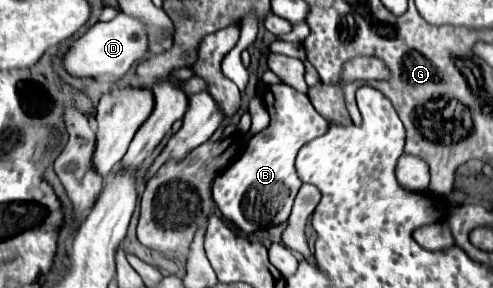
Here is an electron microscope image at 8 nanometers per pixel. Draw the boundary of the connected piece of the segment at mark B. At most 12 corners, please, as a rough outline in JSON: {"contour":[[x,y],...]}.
{"contour":[[266,89],[270,125],[212,195],[244,235],[280,225],[298,151],[328,131],[308,95]]}

